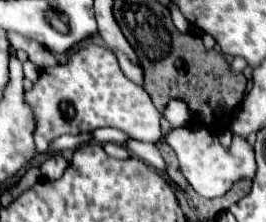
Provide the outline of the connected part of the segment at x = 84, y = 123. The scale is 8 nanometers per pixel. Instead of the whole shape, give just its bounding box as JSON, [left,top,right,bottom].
[26,43,162,153]

